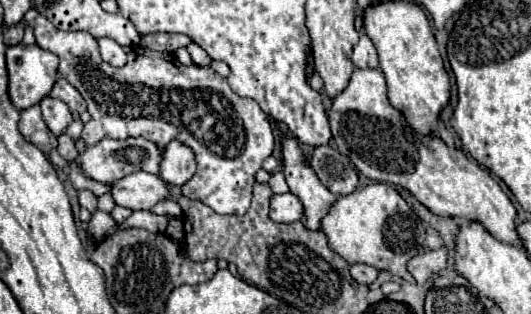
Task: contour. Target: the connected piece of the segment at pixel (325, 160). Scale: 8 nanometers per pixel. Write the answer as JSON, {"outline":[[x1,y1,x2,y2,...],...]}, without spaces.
{"outline":[[316,146,308,158,308,164,318,180,336,196,350,194,358,186,358,174,352,162,330,146]]}

